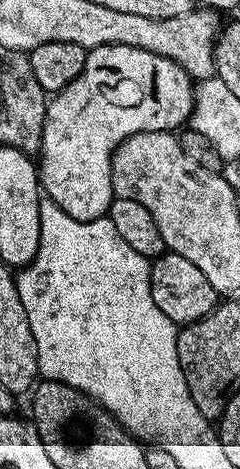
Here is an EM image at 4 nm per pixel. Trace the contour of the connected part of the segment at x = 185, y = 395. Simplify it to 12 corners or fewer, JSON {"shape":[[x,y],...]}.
{"shape":[[39,198],[17,272],[39,376],[131,436],[213,426],[108,217]]}

